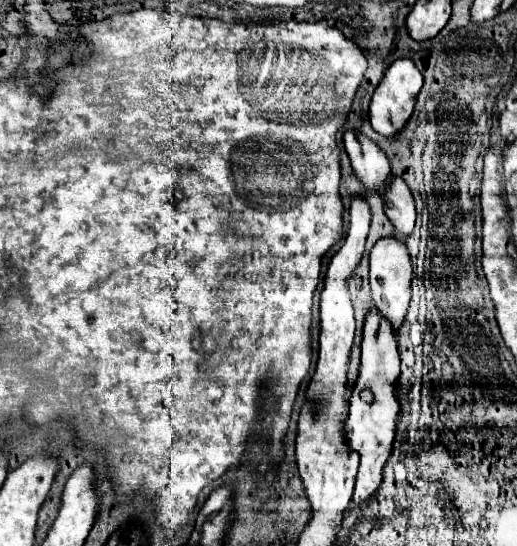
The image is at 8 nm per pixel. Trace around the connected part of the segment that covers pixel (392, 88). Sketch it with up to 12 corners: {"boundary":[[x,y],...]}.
{"boundary":[[410,58],[386,70],[370,124],[394,138],[412,116],[424,78]]}

